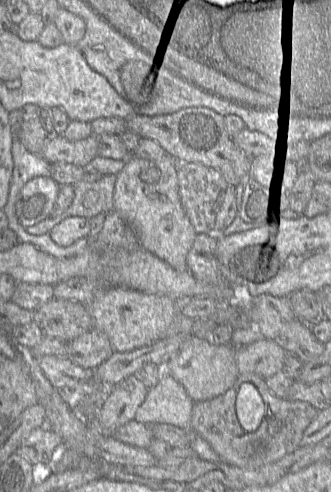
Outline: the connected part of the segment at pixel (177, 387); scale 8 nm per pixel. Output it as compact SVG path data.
M163 369L158 384L148 390L134 419L147 425L163 423L190 429L194 404L183 385Z

